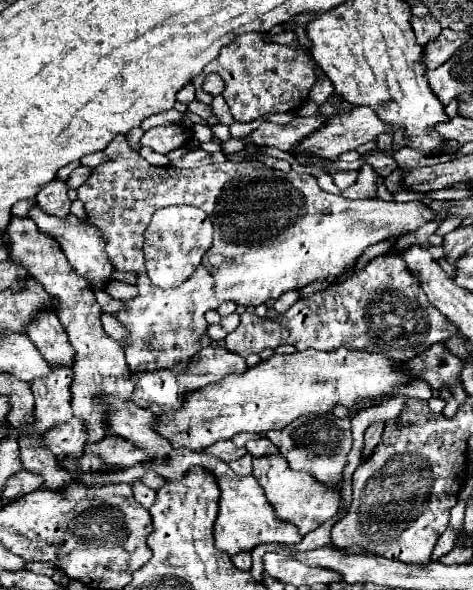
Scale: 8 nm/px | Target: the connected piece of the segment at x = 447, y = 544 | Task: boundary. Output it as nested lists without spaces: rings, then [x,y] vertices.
[[[446,529],[444,533],[442,533],[442,539],[436,543],[436,547],[434,547],[434,551],[432,551],[432,561],[438,561],[442,555],[446,555],[448,551],[452,551],[454,547],[456,547],[456,533],[452,531],[452,529]]]

